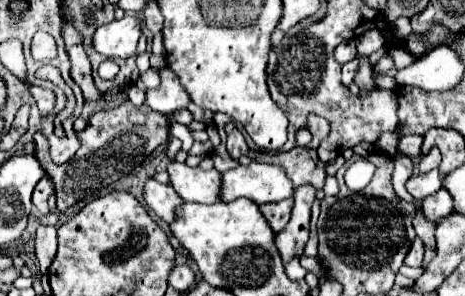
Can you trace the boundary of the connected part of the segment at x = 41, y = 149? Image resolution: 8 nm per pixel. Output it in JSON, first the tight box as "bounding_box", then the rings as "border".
{"bounding_box":[33,101,169,213],"border":[[[125,101],[119,107],[97,111],[93,117],[89,117],[87,129],[83,129],[77,134],[81,142],[80,147],[73,155],[73,159],[65,165],[57,165],[51,161],[49,145],[47,145],[45,137],[41,133],[35,133],[35,137],[33,137],[33,141],[37,145],[35,157],[39,159],[41,167],[55,183],[57,209],[63,213],[65,209],[73,207],[77,201],[83,201],[83,199],[99,193],[101,189],[109,187],[111,183],[115,183],[117,179],[121,179],[123,175],[133,171],[133,167],[141,165],[155,147],[159,147],[161,143],[165,143],[169,139],[167,131],[169,131],[169,123],[167,123],[165,115],[155,113],[153,109],[149,109],[145,105],[135,107],[131,101]]]}

